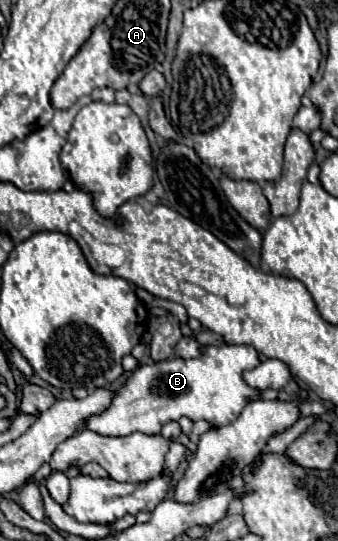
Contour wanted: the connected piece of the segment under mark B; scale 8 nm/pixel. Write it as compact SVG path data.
M224 345L206 347L200 357L158 361L152 365L140 365L126 383L114 393L112 403L98 415L84 421L82 429L94 431L104 437L126 437L130 433L160 433L168 421L188 417L192 421L208 421L212 427L224 427L232 423L248 401L258 399L260 391L244 383L242 371L254 369L260 363L256 349L250 345Z

